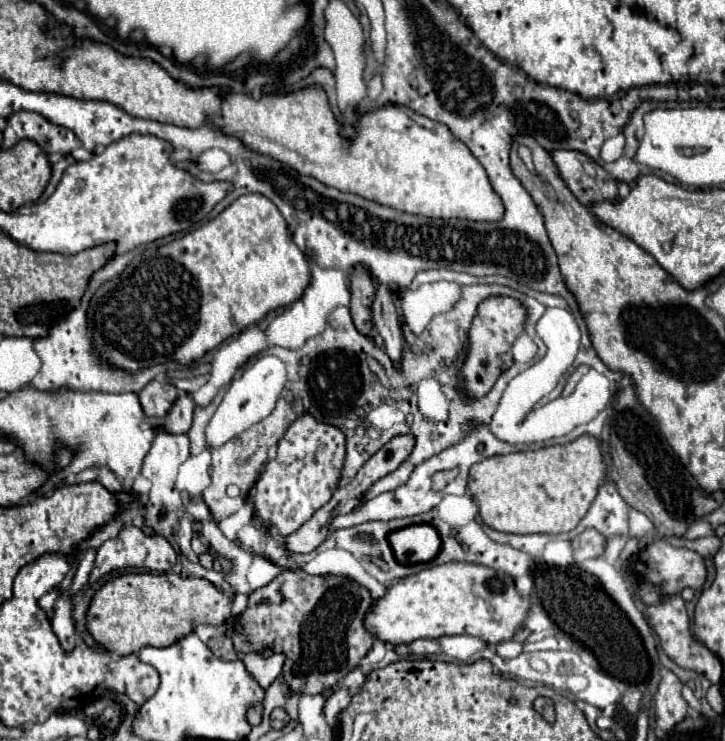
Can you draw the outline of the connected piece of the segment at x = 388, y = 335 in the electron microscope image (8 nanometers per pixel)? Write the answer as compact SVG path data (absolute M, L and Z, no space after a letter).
M377 283L375 299L371 305L373 311L373 325L375 333L383 341L383 347L387 349L387 355L399 365L401 359L401 349L403 349L403 337L401 337L401 327L399 327L399 315L393 303L393 295L387 285Z

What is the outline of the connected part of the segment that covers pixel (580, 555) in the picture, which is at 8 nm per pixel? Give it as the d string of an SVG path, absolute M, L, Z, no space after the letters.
M585 529L573 539L573 549L575 549L575 559L591 559L599 557L605 551L605 537L597 529Z

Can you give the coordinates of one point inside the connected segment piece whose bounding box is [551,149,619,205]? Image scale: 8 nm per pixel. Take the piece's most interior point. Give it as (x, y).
(589, 182)

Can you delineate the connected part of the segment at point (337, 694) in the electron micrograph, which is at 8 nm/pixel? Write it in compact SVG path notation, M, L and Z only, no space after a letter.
M339 683L339 685L333 689L333 693L327 697L327 703L325 703L325 715L327 715L329 725L335 725L335 723L337 723L339 711L345 709L345 707L349 705L349 701L351 701L349 689L347 689L343 683Z

